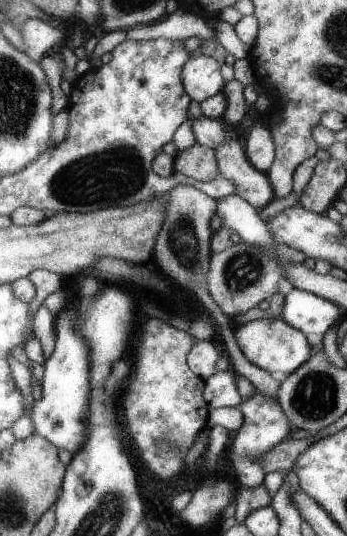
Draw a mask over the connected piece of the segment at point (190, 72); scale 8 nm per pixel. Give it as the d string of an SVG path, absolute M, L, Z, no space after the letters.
M203 53L187 61L183 66L182 76L186 90L199 103L222 92L225 87L221 64L214 57Z

